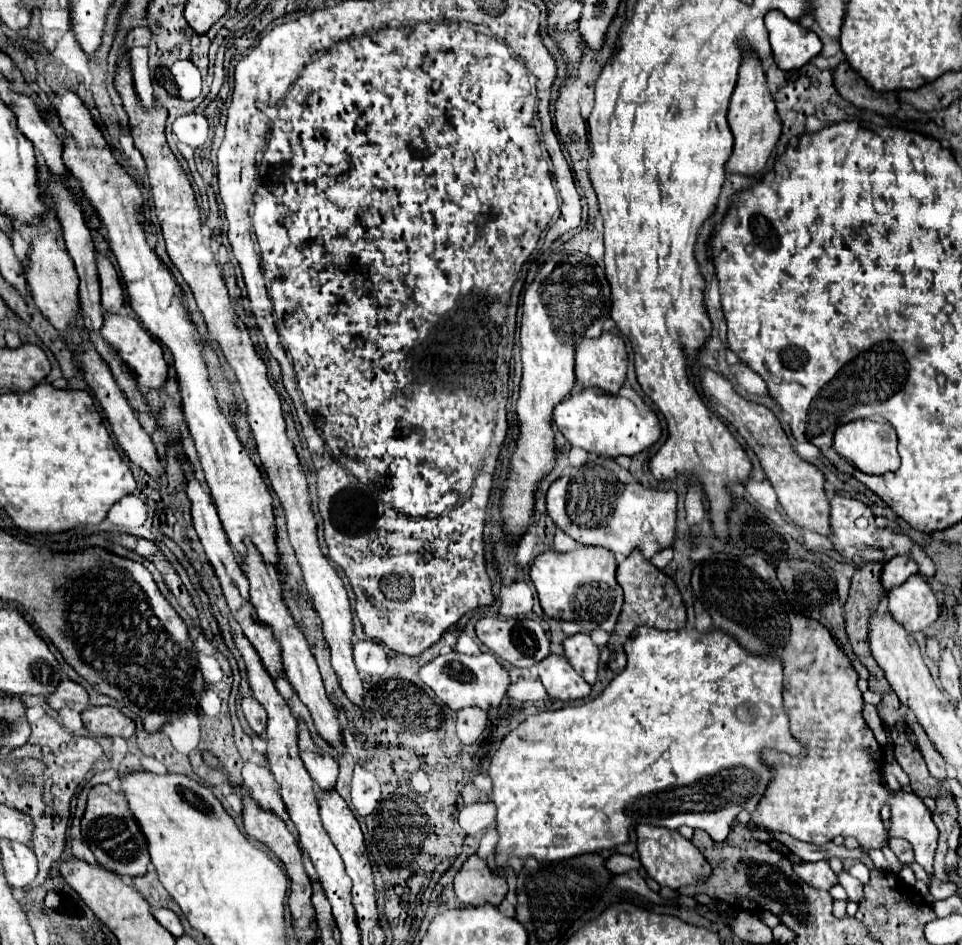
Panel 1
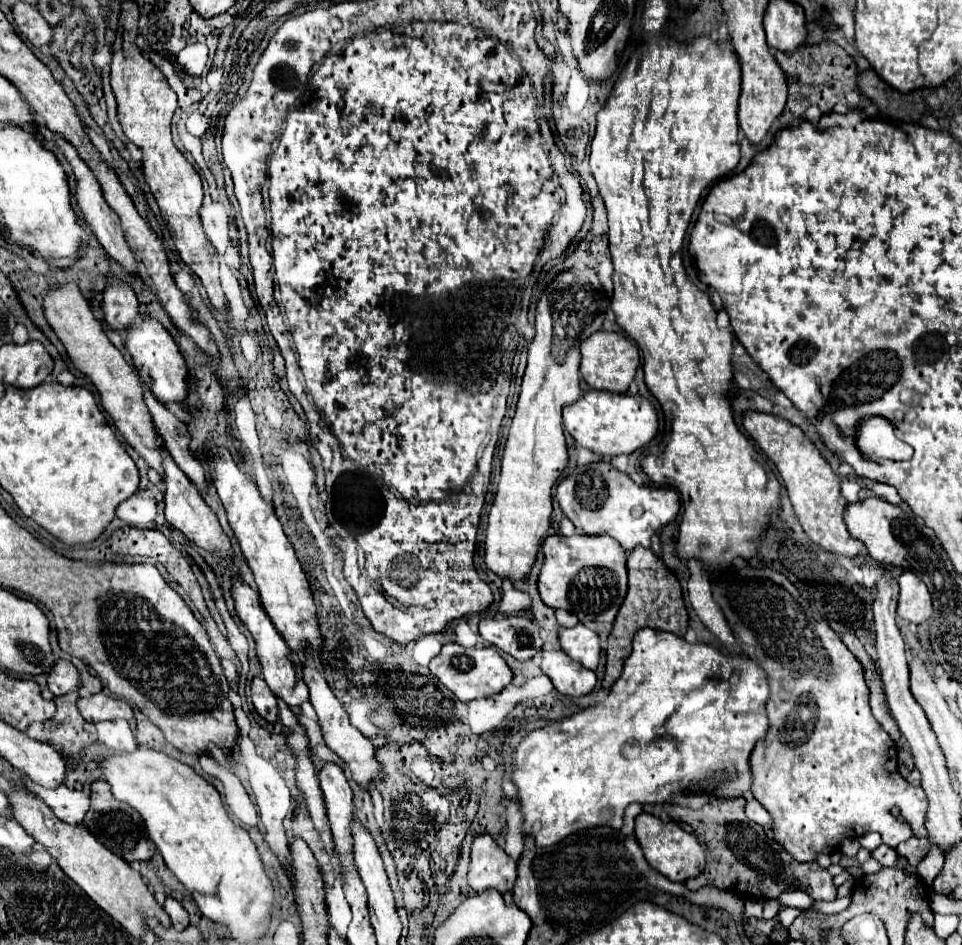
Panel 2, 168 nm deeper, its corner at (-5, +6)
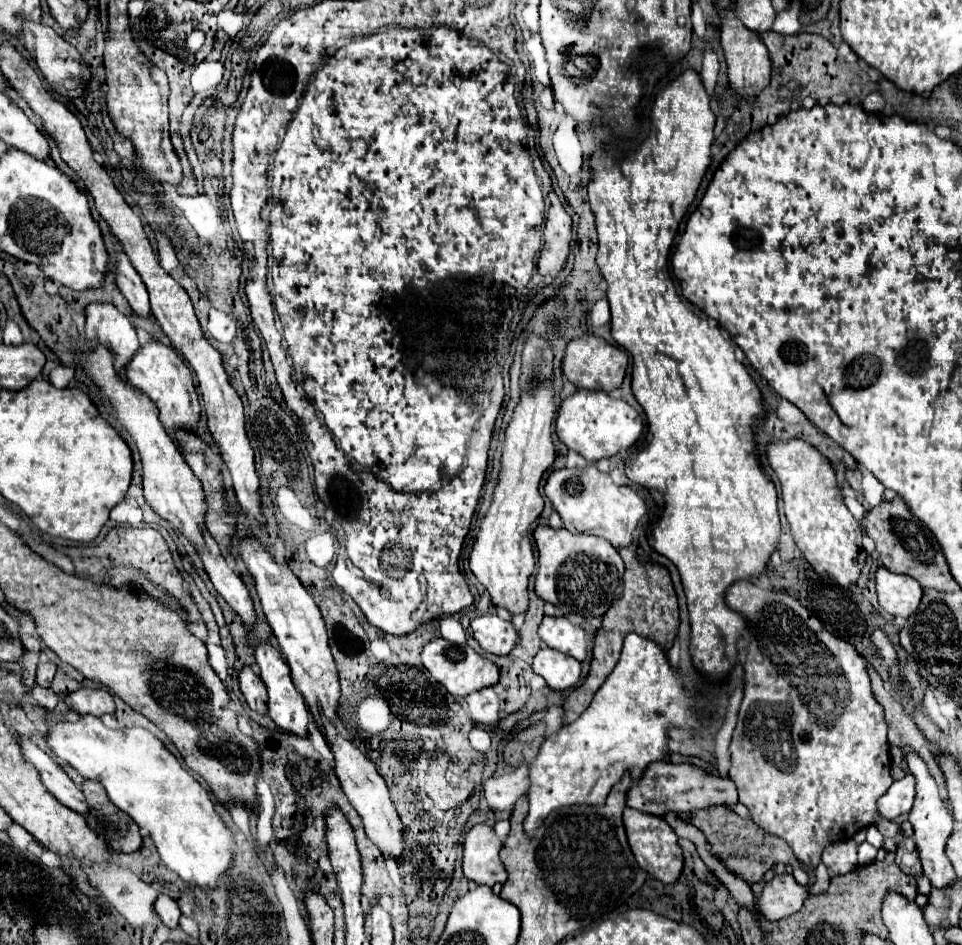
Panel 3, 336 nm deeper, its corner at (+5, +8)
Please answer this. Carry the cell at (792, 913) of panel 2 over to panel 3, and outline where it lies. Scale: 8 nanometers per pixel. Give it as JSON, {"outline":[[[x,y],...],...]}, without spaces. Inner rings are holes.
{"outline":[[[821,862],[816,870],[816,881],[813,885],[811,885],[809,890],[809,896],[811,895],[819,895],[825,892],[830,885],[830,875],[828,873],[827,867]]]}

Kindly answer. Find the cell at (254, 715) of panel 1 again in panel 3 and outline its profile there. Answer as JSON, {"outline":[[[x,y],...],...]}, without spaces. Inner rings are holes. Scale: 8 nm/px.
{"outline":[[[248,666],[242,668],[242,672],[240,672],[240,690],[252,710],[256,710],[258,714],[268,712],[268,706],[266,706],[268,698],[266,698],[264,682],[260,682],[260,676],[254,674],[254,670]]]}

